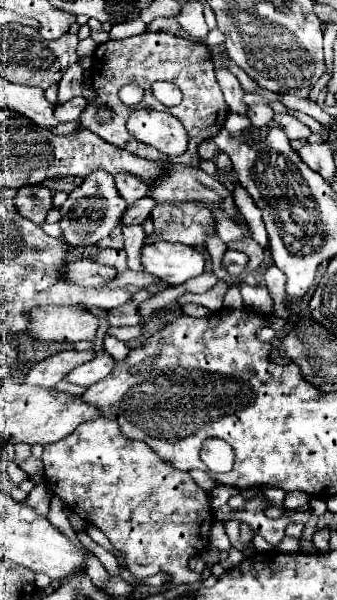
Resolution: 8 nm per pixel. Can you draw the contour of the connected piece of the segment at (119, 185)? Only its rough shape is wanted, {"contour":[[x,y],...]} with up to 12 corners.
{"contour":[[118,173],[116,189],[128,205],[148,195],[148,185]]}

